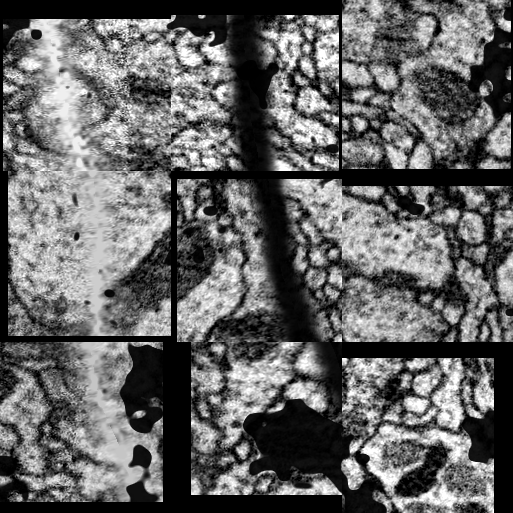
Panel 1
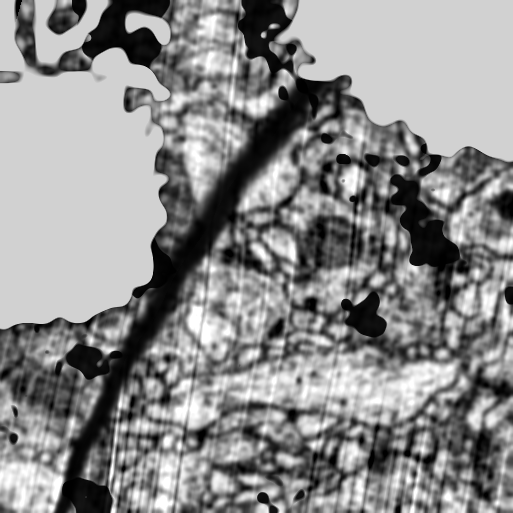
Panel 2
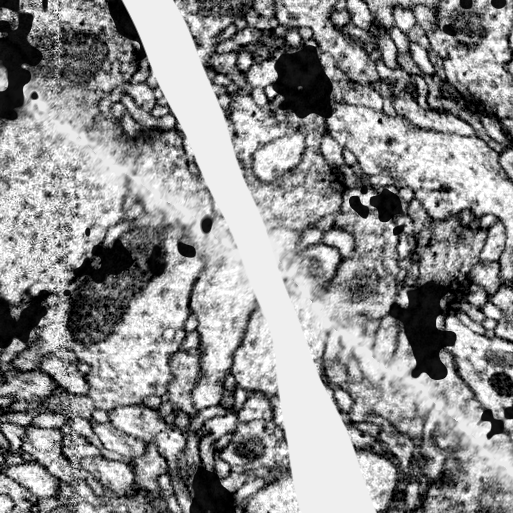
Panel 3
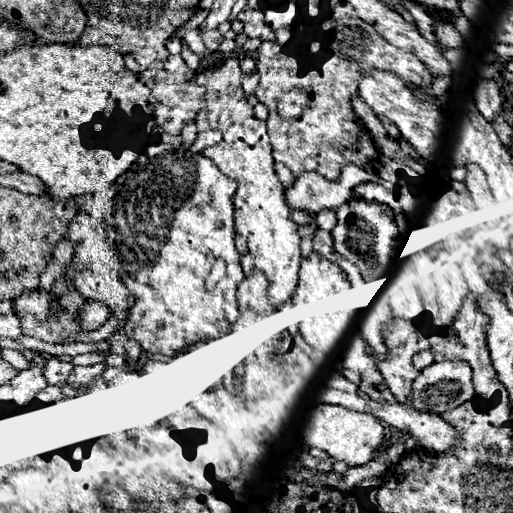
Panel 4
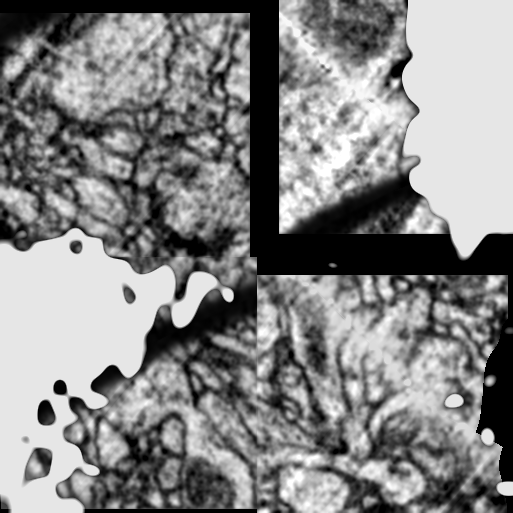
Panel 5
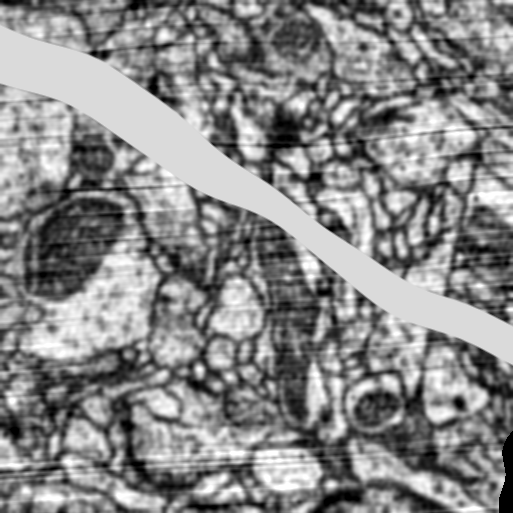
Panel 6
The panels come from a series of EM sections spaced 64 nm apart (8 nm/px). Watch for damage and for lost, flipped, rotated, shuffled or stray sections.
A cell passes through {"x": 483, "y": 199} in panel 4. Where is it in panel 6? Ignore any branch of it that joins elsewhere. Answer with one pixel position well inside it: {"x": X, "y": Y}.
{"x": 460, "y": 173}

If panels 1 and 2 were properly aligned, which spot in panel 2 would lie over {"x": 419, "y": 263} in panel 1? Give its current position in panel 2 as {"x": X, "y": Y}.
{"x": 389, "y": 387}

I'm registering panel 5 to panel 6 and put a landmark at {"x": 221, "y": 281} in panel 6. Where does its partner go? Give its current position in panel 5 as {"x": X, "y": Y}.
{"x": 236, "y": 40}

